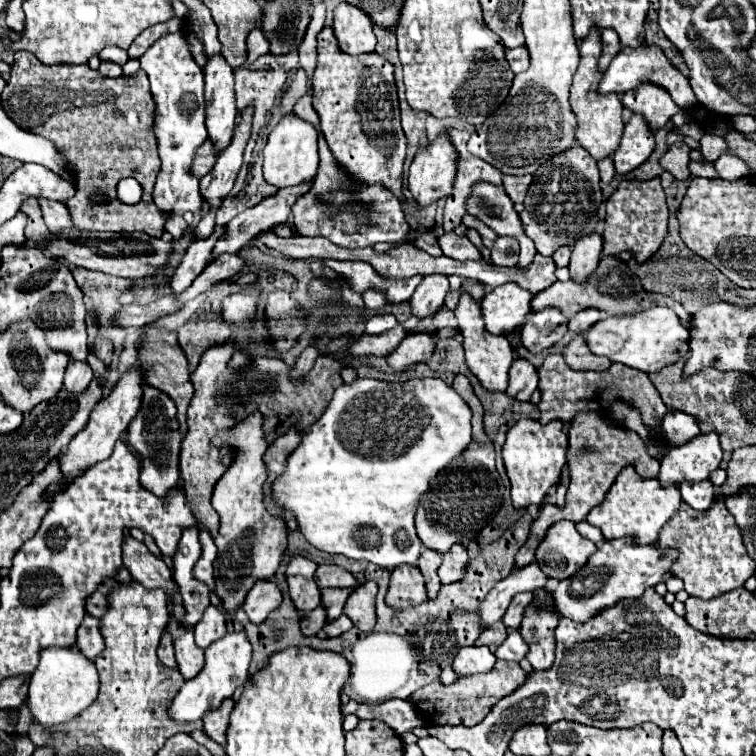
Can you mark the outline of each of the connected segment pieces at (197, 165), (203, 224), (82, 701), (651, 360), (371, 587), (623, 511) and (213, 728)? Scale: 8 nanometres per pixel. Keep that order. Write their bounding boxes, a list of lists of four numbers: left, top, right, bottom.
[[191,140,217,179],[195,214,215,238],[25,646,99,728],[585,306,689,374],[345,582,377,632],[587,466,683,544],[203,698,235,744]]

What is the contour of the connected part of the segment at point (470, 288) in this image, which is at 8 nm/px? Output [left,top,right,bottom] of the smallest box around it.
[463,280,489,300]

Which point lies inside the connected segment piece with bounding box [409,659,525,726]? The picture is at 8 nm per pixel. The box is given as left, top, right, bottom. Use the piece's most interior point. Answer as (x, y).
(466, 702)

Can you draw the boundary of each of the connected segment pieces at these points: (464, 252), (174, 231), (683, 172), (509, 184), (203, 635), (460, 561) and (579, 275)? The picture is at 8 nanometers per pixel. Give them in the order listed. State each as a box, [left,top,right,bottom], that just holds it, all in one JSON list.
[[439,228,483,260],[165,215,189,239],[659,140,689,180],[503,174,533,204],[195,606,227,648],[441,544,469,584],[571,232,603,282]]

